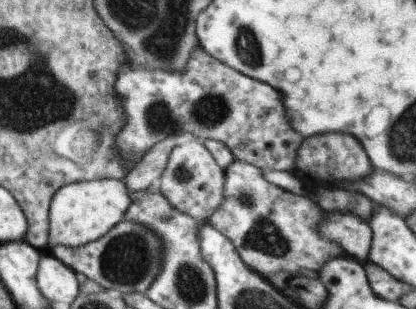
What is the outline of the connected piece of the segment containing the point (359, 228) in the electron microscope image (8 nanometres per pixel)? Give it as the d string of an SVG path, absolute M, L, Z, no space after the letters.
M323 211L324 219L318 234L327 242L335 243L345 256L359 263L369 258L373 234L369 222L351 211Z

